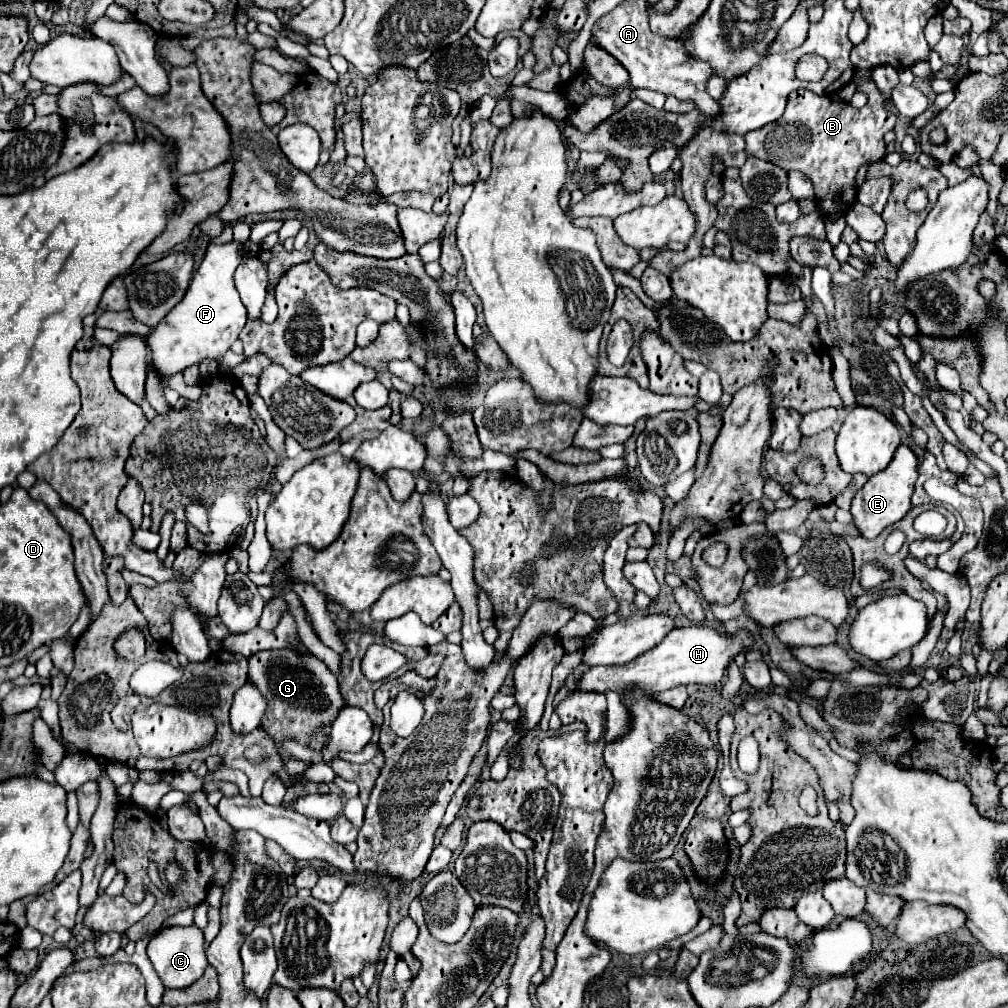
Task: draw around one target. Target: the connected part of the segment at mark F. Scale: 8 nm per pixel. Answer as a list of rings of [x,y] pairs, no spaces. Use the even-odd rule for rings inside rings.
[[[233,240],[227,244],[211,244],[205,250],[205,258],[195,272],[191,286],[183,300],[159,322],[153,334],[147,336],[149,362],[159,370],[163,378],[175,372],[183,372],[191,364],[199,364],[205,358],[217,360],[239,338],[247,322],[247,308],[243,306],[239,292],[235,290],[233,274],[243,256],[243,244]]]

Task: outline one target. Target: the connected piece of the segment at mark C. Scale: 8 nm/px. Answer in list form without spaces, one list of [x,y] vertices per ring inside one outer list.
[[[167,926],[161,928],[147,946],[149,960],[153,962],[165,988],[187,988],[199,980],[209,966],[207,954],[203,948],[203,932],[197,926]]]

